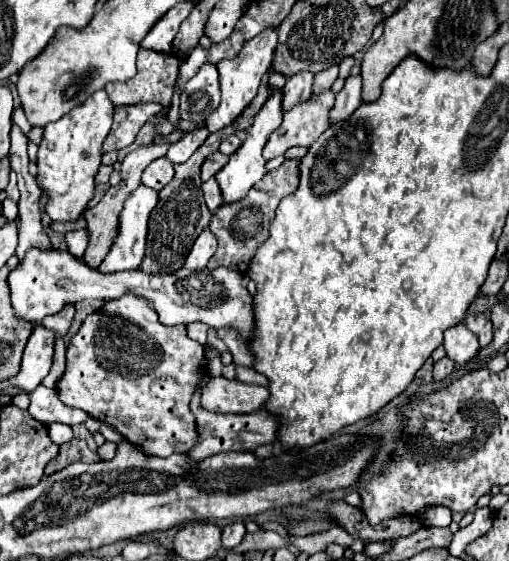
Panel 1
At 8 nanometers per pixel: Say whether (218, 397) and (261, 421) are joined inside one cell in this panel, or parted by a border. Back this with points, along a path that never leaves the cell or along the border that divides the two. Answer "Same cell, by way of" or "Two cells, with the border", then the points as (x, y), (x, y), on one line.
Two cells, with the border (210, 378), (210, 381), (204, 384), (204, 389), (200, 396), (200, 404), (203, 409), (216, 414), (247, 414), (257, 412), (263, 408)

